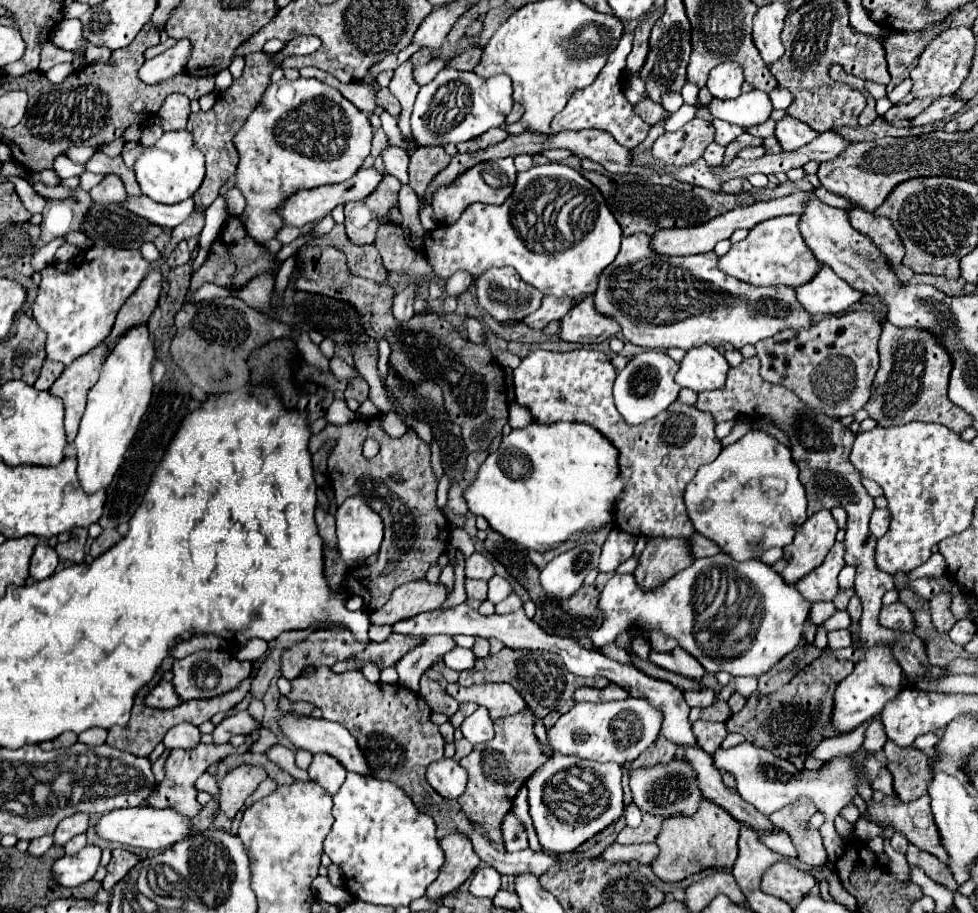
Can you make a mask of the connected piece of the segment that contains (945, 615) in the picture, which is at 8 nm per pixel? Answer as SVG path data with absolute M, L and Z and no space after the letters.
M938 592L930 598L930 616L936 630L950 630L956 622L956 618L950 612L950 594Z

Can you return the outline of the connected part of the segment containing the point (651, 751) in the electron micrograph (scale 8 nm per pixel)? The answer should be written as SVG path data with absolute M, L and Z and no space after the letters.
M658 736L658 740L646 750L642 752L642 756L638 756L634 762L632 762L632 768L650 768L650 766L656 766L656 764L668 764L670 760L674 760L676 756L676 744L670 744L664 736Z

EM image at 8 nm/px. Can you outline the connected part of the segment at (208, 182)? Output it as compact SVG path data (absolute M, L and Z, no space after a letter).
M302 34L302 36L286 42L286 46L280 52L276 52L274 56L268 56L266 52L252 52L252 54L248 54L242 76L234 78L232 86L226 92L220 92L220 96L216 98L216 104L208 112L190 114L186 130L192 134L194 146L206 156L206 178L204 178L202 186L196 190L196 194L192 196L192 200L198 204L198 210L208 208L220 196L222 184L236 172L238 150L234 146L234 136L244 126L246 118L252 114L252 110L258 106L262 94L270 86L270 74L272 74L272 70L278 68L284 62L284 58L288 58L288 56L312 54L318 48L320 48L320 38L316 38L316 36L304 36Z

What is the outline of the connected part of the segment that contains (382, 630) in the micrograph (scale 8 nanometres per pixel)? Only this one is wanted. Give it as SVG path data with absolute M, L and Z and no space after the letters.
M370 625L368 636L372 642L382 642L386 640L389 635L393 632L393 629L389 625Z

